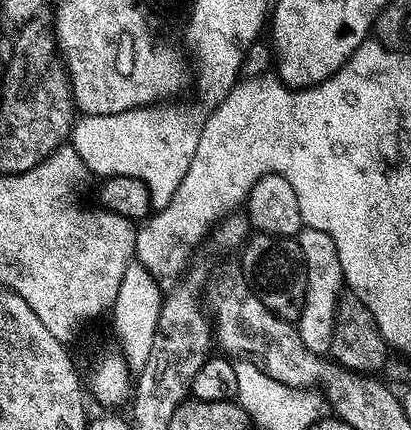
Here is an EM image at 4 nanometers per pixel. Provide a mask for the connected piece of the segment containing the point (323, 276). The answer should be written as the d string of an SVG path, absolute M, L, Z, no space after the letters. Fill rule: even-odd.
M302 228L295 240L301 252L301 259L305 262L305 274L307 275L305 302L300 315L297 316L295 328L299 339L303 339L303 343L312 353L325 355L331 347L331 335L335 335L337 302L346 288L343 267L335 251L335 239L331 239L327 231Z

